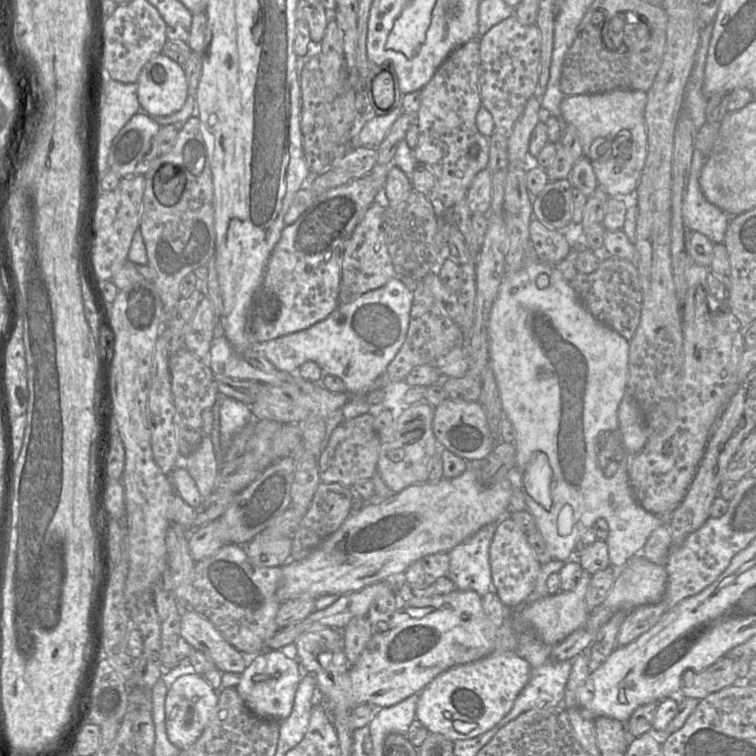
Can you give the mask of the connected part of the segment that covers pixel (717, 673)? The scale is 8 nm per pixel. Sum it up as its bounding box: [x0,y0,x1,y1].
[680,657,741,700]

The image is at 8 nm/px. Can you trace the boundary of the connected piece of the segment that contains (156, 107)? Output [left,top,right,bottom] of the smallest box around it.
[137,52,188,116]

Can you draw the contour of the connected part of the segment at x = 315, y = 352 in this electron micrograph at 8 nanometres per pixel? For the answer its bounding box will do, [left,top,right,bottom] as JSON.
[258,277,413,452]

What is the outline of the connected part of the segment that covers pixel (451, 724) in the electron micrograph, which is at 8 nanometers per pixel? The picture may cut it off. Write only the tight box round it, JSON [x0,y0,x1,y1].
[416,651,530,742]

